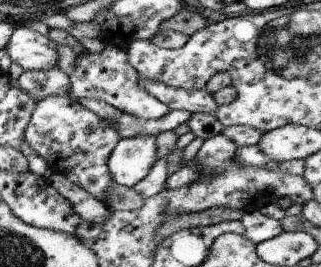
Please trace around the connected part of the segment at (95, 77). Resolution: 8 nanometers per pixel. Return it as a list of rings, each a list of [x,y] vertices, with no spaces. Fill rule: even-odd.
[[[108,44],[100,54],[87,53],[83,58],[76,58],[75,70],[69,75],[71,82],[71,96],[75,99],[96,98],[102,100],[115,108],[129,113],[130,115],[143,118],[145,120],[155,120],[165,116],[170,108],[145,92],[138,82],[138,72],[131,66],[128,59],[128,51],[118,46],[109,46]]]

